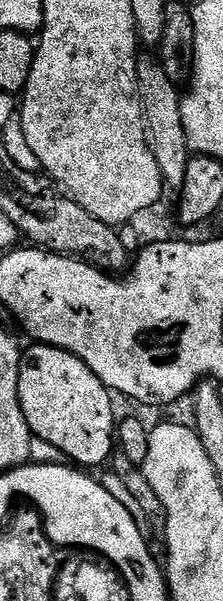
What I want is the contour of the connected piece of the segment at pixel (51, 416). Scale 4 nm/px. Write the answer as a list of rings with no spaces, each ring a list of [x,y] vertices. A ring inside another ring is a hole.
[[[33,343],[31,347],[25,347],[20,358],[18,398],[32,435],[56,446],[64,458],[84,470],[111,461],[118,423],[112,409],[113,393],[74,354],[49,344]]]

